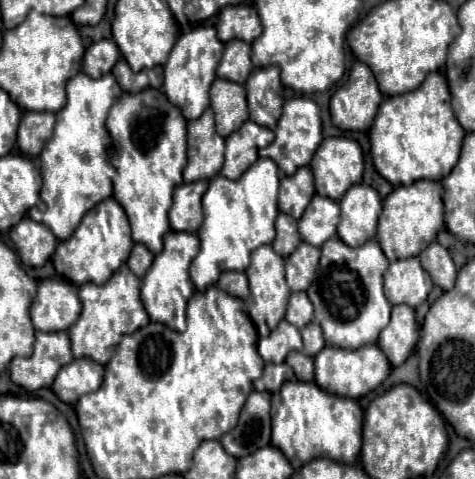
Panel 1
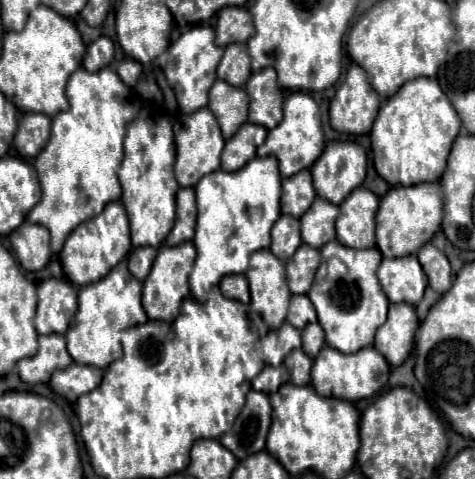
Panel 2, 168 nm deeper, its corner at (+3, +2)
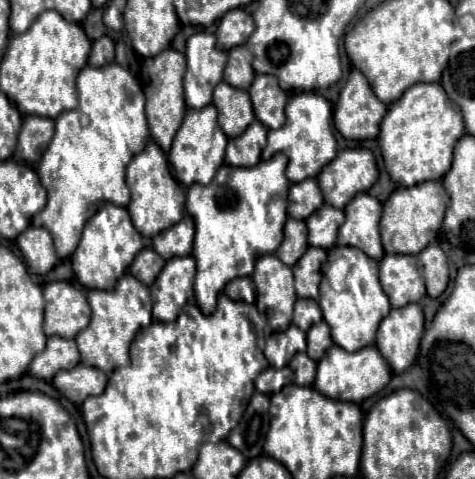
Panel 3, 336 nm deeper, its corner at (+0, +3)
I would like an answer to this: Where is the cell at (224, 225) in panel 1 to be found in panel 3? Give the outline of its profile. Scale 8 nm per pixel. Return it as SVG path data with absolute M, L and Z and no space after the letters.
M277 153L267 161L259 161L259 165L255 167L221 165L209 185L193 183L187 189L187 211L195 221L195 243L197 243L197 249L193 245L193 257L197 263L195 297L199 309L205 315L211 315L215 311L217 295L223 291L223 287L229 281L237 277L249 277L253 273L255 261L261 255L275 253L277 247L281 245L283 225L287 221L287 193L289 193L285 167L287 167L287 157L283 157L283 153Z

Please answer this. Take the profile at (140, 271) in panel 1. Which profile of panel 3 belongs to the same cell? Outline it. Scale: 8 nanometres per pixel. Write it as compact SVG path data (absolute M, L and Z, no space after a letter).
M143 249L143 251L135 257L133 265L129 267L129 273L131 273L135 279L139 279L141 283L151 285L151 283L155 281L155 277L159 275L159 271L163 269L163 265L165 265L165 259L163 259L163 257L159 257L153 249Z

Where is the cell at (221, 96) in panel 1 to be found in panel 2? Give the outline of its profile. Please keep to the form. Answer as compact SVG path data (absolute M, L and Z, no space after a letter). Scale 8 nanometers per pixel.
M216 80L210 88L208 108L216 114L224 138L230 138L248 116L248 96L242 88L236 88L224 80Z

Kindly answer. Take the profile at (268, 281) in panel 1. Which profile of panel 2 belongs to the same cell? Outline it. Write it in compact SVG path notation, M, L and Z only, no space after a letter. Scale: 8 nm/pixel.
M268 248L256 250L250 256L250 266L246 270L250 290L250 317L260 336L266 335L270 330L276 330L282 326L286 312L288 312L288 302L290 302L290 290L286 284L286 270L284 262L276 258Z

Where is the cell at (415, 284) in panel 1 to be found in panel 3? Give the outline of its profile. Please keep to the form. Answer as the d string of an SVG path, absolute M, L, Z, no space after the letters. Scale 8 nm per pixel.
M385 255L379 261L379 281L391 307L417 303L425 295L425 283L415 255Z

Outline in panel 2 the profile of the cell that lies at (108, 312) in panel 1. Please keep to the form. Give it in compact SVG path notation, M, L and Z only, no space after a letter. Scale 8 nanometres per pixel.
M122 260L118 266L110 270L100 282L86 284L78 292L78 312L72 320L72 326L66 332L66 344L70 356L80 364L90 364L96 368L106 368L110 362L122 356L120 334L130 326L142 326L148 322L142 302L142 282L136 280L126 262Z

